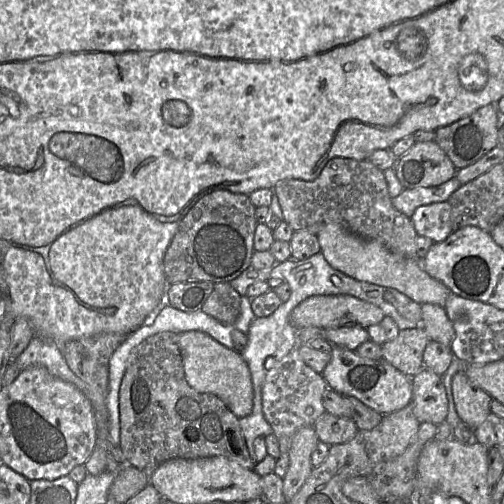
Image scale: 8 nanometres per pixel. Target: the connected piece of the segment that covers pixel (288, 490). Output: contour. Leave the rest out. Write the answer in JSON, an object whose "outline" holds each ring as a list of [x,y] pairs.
{"outline":[[[314,426],[299,429],[289,448],[289,468],[283,477],[283,494],[287,503],[292,500],[310,476],[313,465],[311,455],[319,442]]]}

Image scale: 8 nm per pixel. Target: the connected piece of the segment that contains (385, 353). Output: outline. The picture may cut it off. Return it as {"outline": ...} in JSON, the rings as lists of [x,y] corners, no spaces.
{"outline":[[[421,326],[400,330],[394,339],[381,346],[381,358],[403,374],[413,377],[424,368],[423,352],[429,341]]]}

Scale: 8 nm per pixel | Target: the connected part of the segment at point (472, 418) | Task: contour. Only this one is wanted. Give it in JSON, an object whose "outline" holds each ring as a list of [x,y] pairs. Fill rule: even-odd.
{"outline":[[[464,371],[453,376],[452,394],[457,414],[471,429],[476,429],[491,413],[492,397],[471,382]]]}

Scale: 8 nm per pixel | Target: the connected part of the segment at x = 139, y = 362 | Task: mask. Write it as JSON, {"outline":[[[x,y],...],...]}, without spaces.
{"outline":[[[163,331],[149,336],[135,346],[128,357],[119,390],[120,441],[119,448],[128,465],[143,470],[146,466],[159,466],[173,459],[197,459],[224,456],[253,470],[256,462],[251,458],[239,418],[216,395],[200,393],[187,382],[178,335]]]}

